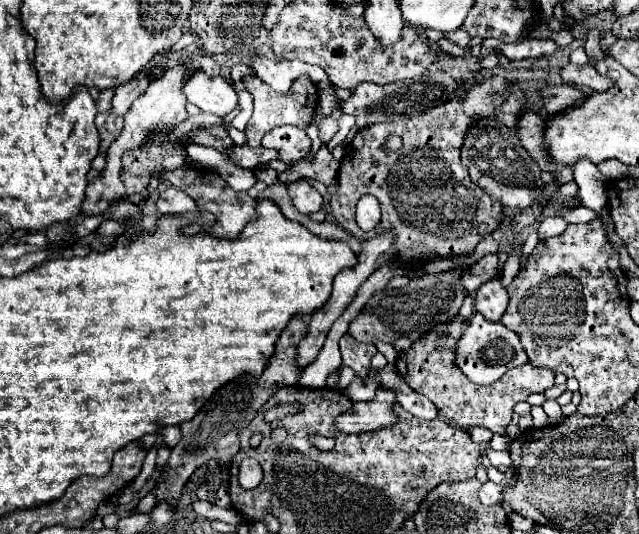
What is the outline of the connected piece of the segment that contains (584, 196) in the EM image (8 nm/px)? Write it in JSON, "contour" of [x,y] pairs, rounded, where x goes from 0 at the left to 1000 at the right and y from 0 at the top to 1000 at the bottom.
{"contour":[[[915,296],[900,307],[900,341],[906,348],[906,371],[909,382],[928,397],[934,397],[934,412],[944,419],[947,434],[959,431],[959,412],[947,408],[944,397],[950,390],[950,337],[934,318],[931,307],[919,303]]]}

